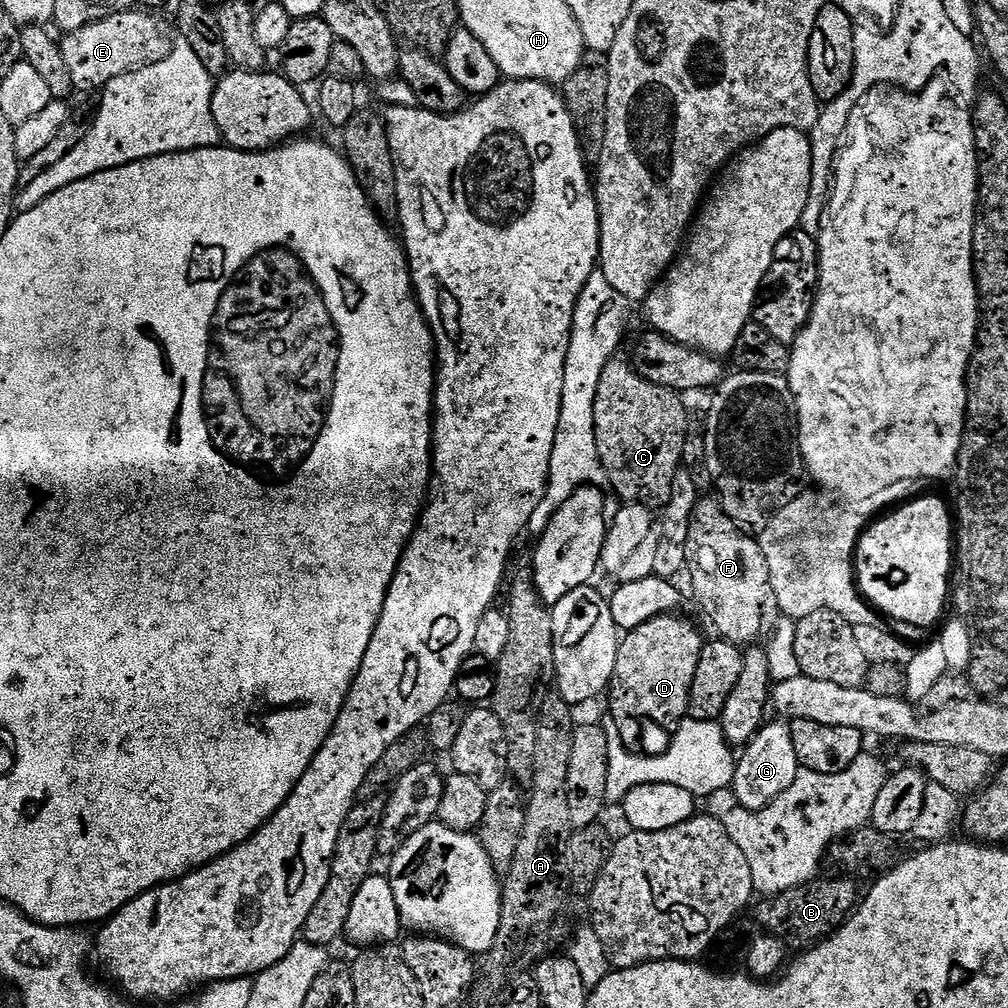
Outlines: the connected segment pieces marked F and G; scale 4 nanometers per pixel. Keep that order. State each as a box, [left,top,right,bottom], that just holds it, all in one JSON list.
[[687,498,782,646],[730,723,802,812]]

